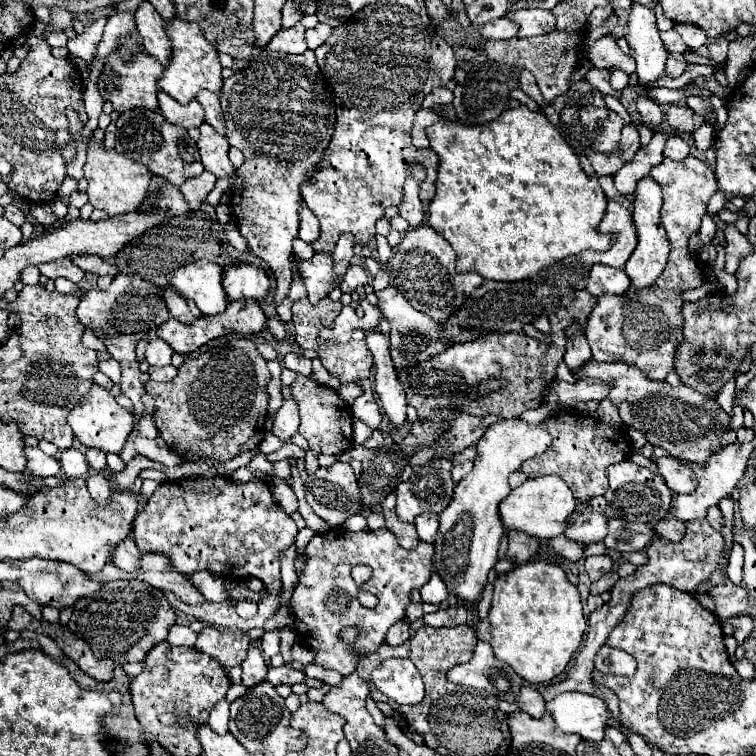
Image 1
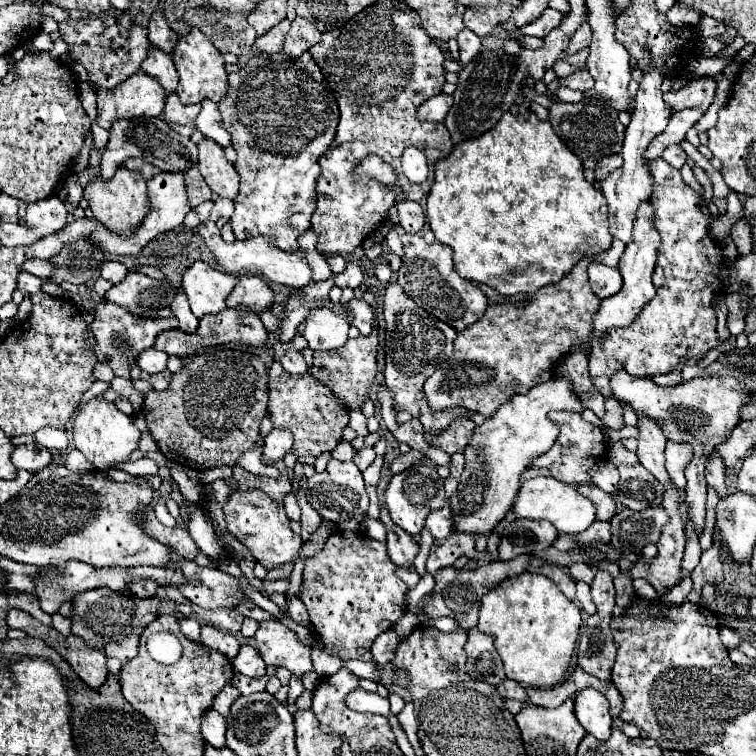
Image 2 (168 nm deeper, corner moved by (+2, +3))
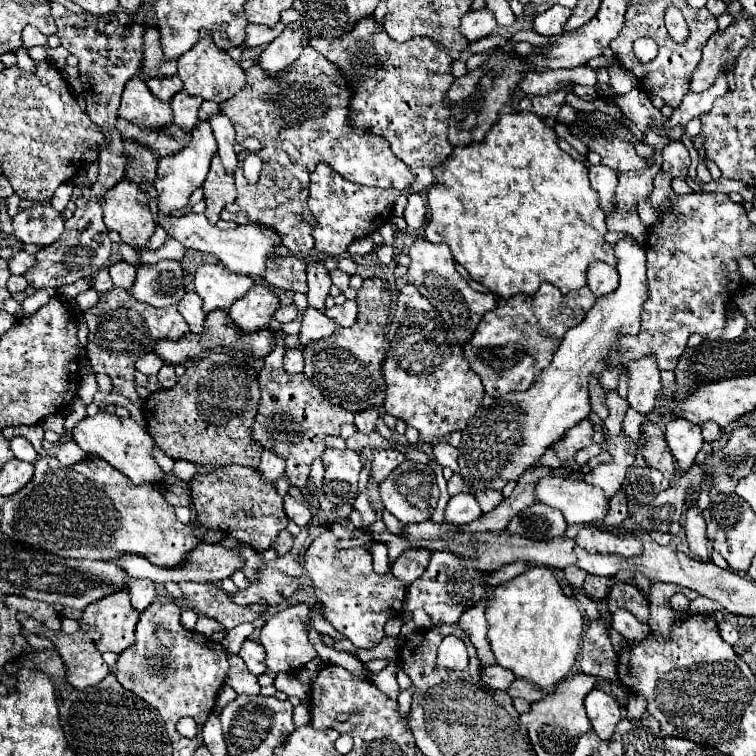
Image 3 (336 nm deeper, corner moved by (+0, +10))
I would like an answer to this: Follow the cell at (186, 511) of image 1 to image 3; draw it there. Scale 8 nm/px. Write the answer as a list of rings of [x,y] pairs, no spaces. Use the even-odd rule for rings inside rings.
[[[281,530],[281,532],[279,532],[279,536],[275,538],[275,542],[271,544],[271,548],[275,548],[277,556],[283,556],[283,554],[287,554],[287,552],[291,550],[293,540],[295,540],[295,538],[293,538],[287,530]]]

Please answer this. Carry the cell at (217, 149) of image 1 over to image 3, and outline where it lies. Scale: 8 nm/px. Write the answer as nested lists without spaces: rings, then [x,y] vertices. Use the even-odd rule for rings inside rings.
[[[215,154],[211,160],[211,170],[203,182],[203,190],[205,190],[205,200],[207,200],[207,218],[211,224],[217,224],[221,210],[235,200],[237,190],[235,190],[235,182],[233,176],[227,174],[227,170],[221,164],[221,158]]]

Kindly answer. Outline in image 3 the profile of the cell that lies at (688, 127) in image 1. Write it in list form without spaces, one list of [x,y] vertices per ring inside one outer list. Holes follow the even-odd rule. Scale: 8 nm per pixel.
[[[739,18],[725,32],[717,32],[703,46],[703,58],[693,72],[689,92],[707,90],[715,78],[739,56],[747,42],[755,34],[755,22],[751,18]]]

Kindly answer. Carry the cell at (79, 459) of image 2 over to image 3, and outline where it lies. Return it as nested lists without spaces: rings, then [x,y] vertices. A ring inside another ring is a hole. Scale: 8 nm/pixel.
[[[67,440],[63,442],[59,448],[57,448],[57,460],[65,466],[71,466],[71,464],[77,464],[77,462],[83,462],[87,458],[87,454],[83,454],[83,450],[73,442],[73,440]]]

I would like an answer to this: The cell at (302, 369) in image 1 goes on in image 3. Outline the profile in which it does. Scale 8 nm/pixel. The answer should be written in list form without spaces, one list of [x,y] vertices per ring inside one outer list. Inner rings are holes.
[[[291,348],[287,350],[285,354],[285,370],[291,372],[291,374],[301,374],[305,368],[305,358],[303,358],[303,352],[297,350],[297,348]]]

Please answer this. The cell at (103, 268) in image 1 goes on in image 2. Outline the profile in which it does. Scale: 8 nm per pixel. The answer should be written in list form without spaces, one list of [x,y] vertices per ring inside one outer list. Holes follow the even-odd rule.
[[[105,261],[103,267],[101,267],[101,277],[111,281],[113,285],[121,283],[127,275],[127,267],[123,263],[113,263],[113,261]]]

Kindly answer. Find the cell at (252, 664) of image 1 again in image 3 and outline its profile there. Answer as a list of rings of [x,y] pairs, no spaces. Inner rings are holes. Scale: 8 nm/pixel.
[[[245,640],[241,650],[239,650],[239,656],[245,660],[249,672],[253,674],[263,674],[267,664],[265,664],[265,650],[259,642],[253,642],[253,640]]]

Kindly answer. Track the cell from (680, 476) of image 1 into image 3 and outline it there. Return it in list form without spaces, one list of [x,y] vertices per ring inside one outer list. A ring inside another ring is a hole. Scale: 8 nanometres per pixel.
[[[681,418],[671,420],[665,430],[665,440],[671,448],[673,458],[677,460],[679,470],[687,472],[693,466],[695,456],[703,446],[701,426],[695,426],[691,422],[683,422]]]

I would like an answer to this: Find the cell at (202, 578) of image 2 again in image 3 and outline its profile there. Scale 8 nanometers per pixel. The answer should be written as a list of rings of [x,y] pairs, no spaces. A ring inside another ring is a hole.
[[[263,568],[257,572],[257,582],[249,582],[247,590],[229,594],[235,604],[269,604],[277,606],[299,588],[299,580],[287,578],[275,568]]]

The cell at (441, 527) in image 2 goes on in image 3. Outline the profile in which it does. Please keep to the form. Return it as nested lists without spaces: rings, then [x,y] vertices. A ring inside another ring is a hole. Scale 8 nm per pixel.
[[[457,494],[451,496],[445,508],[445,522],[447,524],[469,524],[481,516],[481,508],[473,494]]]

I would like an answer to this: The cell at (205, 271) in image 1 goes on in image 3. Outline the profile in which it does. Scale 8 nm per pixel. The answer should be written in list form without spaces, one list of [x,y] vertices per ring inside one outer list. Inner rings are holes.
[[[201,264],[195,272],[195,292],[203,300],[203,310],[227,310],[237,298],[245,296],[253,286],[253,278],[231,274],[221,264]]]

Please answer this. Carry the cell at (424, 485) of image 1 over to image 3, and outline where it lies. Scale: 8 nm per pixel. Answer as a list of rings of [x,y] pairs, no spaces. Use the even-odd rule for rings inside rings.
[[[413,460],[399,464],[397,470],[393,470],[383,480],[379,490],[381,490],[381,500],[383,500],[385,508],[405,524],[427,522],[431,518],[433,510],[437,508],[437,500],[439,500],[439,488],[435,482],[435,472],[427,464],[419,464]]]

